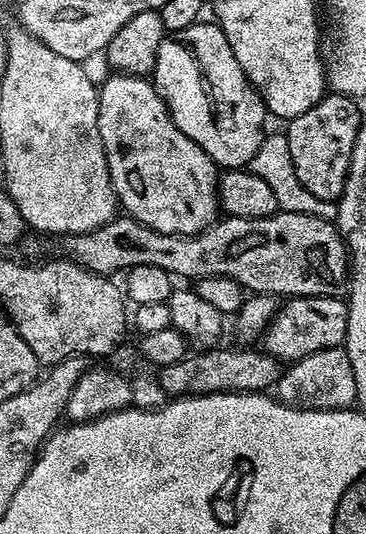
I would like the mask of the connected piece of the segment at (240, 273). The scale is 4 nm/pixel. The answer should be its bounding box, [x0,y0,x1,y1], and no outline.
[65,211,349,298]

